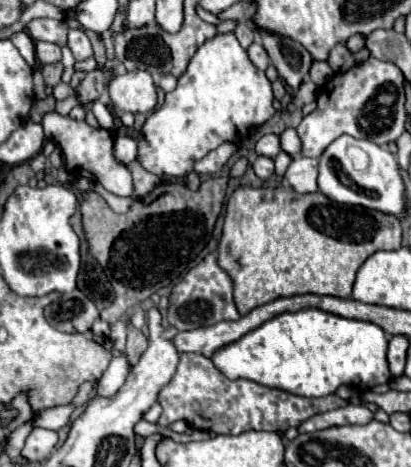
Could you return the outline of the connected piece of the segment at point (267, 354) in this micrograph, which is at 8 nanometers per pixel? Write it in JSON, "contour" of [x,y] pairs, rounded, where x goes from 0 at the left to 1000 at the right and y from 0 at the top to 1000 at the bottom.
{"contour":[[[776,662],[689,670],[518,756],[518,777],[557,812],[606,812],[727,850],[791,850],[825,824],[908,833],[951,816],[942,717],[898,687],[839,683]]]}

